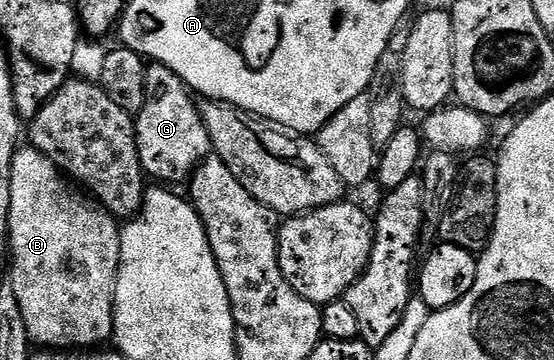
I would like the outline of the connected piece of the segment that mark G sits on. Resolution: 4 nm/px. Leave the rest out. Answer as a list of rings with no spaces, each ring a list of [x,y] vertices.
[[[153,62],[146,73],[146,105],[134,117],[136,121],[136,140],[138,141],[138,157],[149,180],[160,185],[176,185],[191,180],[196,168],[208,158],[212,151],[210,133],[206,133],[206,125],[200,116],[200,109],[193,92],[188,86],[170,69],[166,69],[161,63]]]

